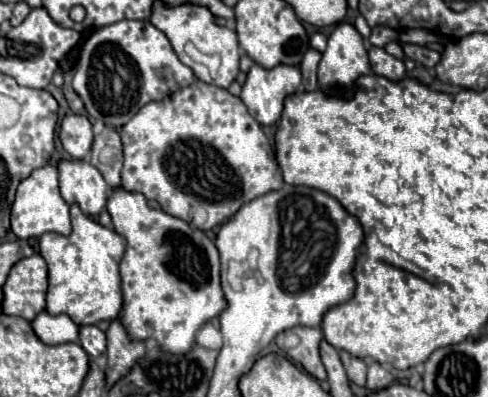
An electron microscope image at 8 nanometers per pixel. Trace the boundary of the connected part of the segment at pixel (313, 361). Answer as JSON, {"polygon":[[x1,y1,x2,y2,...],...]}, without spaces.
{"polygon":[[299,325,299,327,291,327,289,331,279,333,275,343,295,363,299,363,307,373,311,373,315,379,323,381,327,377,327,373,325,373,325,367,319,357,321,339,323,339,321,329]]}

